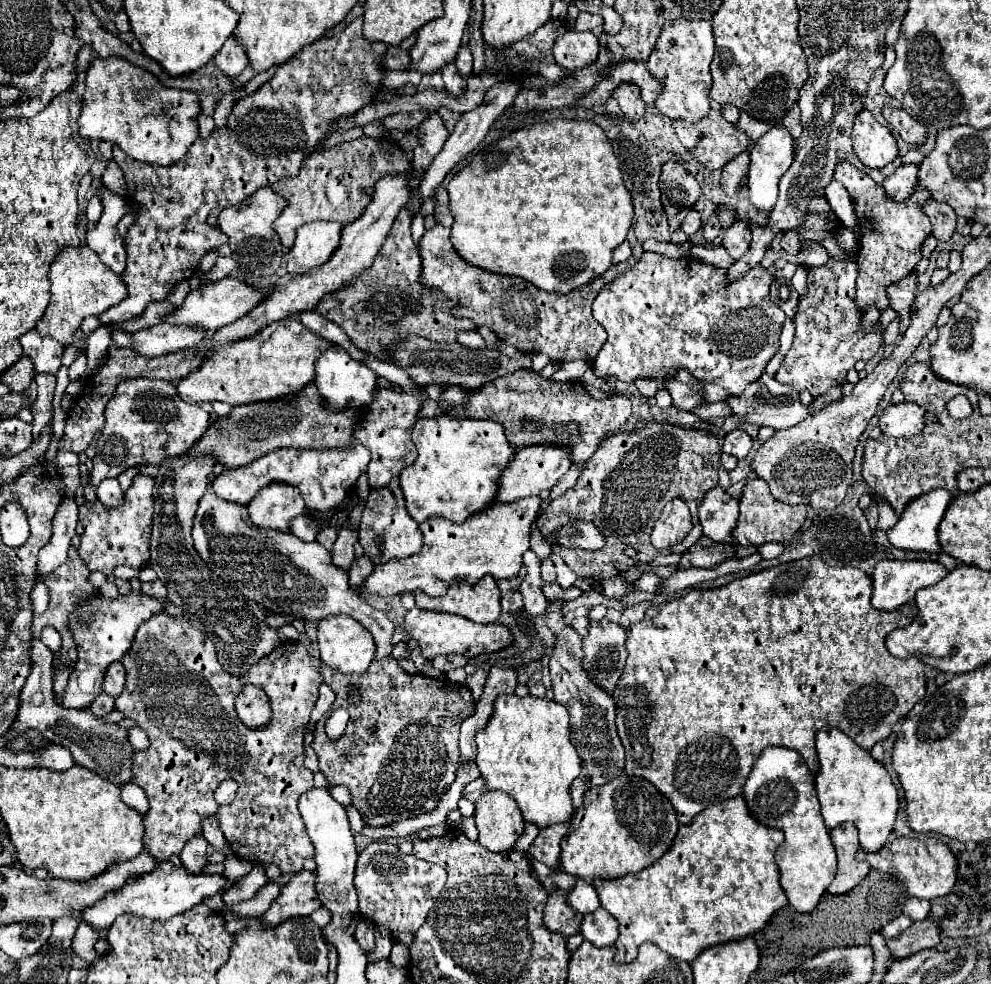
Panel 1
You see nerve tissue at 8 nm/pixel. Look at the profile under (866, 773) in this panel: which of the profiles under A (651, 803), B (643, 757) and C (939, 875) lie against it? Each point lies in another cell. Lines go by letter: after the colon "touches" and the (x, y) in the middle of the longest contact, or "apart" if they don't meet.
A: apart
B: touches (843, 733)
C: touches (878, 849)

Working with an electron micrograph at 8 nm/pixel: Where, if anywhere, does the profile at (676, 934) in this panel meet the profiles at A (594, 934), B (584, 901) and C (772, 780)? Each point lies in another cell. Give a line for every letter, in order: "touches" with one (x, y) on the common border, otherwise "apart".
A: touches (615, 919)
B: touches (596, 892)
C: touches (776, 849)

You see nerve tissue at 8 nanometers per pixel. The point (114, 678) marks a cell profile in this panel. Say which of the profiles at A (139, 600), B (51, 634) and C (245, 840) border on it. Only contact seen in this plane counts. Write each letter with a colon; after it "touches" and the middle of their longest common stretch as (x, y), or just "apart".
A: touches (105, 672)
B: apart
C: touches (125, 678)

